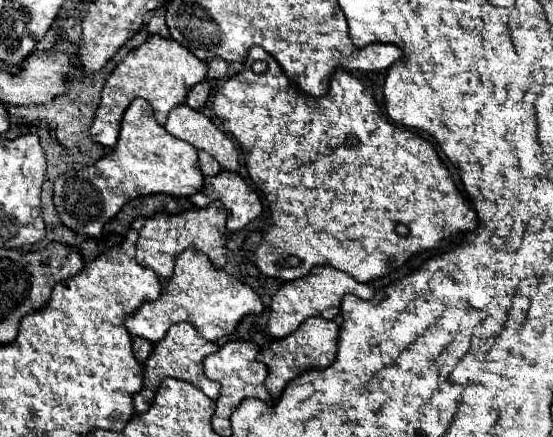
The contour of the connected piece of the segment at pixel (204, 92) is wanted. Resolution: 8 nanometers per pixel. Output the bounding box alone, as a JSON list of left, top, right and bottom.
[185,81,211,111]

